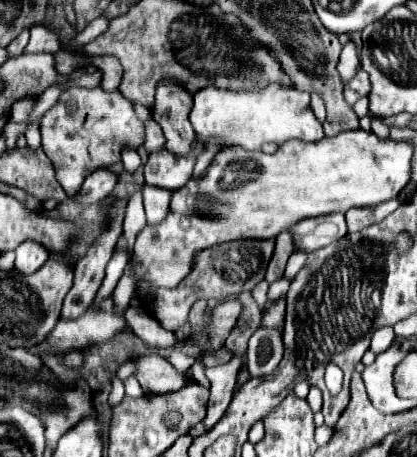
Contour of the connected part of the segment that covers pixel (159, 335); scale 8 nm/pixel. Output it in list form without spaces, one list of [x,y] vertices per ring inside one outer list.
[[[129,307],[125,311],[125,321],[129,325],[131,331],[135,331],[135,335],[147,343],[149,349],[161,349],[161,347],[173,347],[177,343],[175,333],[163,329],[153,317],[145,315],[143,311],[139,311],[139,307]]]

